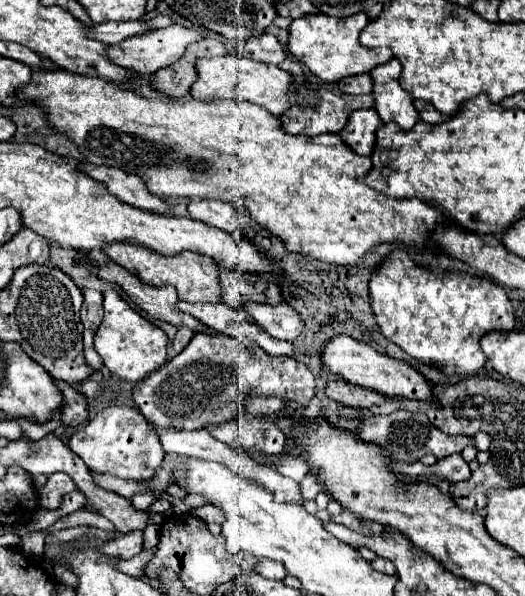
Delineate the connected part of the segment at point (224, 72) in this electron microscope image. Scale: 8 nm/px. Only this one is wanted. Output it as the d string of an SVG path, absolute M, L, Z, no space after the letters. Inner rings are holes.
M222 55L196 61L198 79L194 81L190 95L198 101L218 101L218 99L234 99L234 101L248 101L268 109L272 115L282 115L288 109L288 85L292 83L292 75L282 71L276 65L258 63L250 59L242 59L240 55Z

